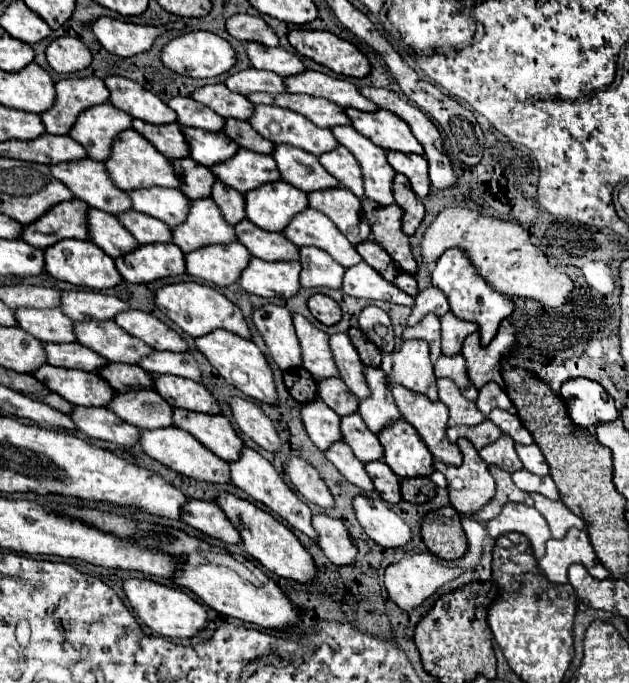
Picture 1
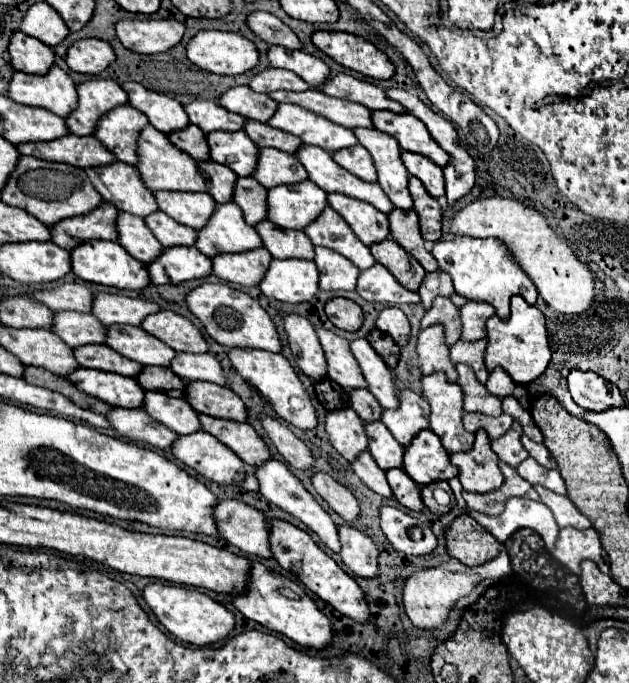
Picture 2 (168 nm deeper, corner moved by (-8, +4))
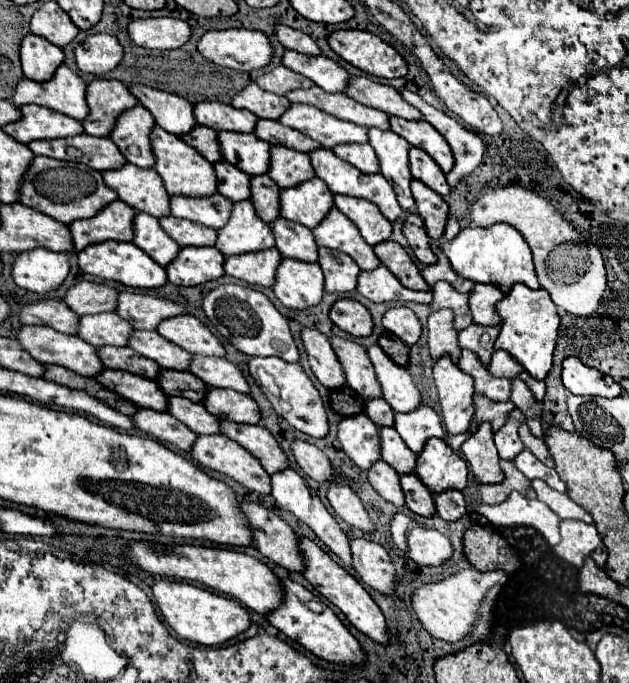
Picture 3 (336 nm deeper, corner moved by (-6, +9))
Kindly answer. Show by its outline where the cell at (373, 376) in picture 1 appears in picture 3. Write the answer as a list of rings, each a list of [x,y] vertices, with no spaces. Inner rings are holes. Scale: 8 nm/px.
[[[420,405],[418,409],[410,411],[410,413],[394,413],[394,427],[400,433],[402,441],[414,451],[420,453],[426,439],[430,437],[446,437],[446,431],[440,425],[440,417],[438,413],[428,407],[428,405]]]

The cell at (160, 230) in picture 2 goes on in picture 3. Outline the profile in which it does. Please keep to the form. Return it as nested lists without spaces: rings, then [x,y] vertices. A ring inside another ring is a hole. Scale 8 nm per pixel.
[[[172,215],[162,217],[162,219],[158,219],[158,221],[160,221],[162,229],[164,229],[180,247],[186,247],[186,245],[204,247],[204,245],[214,245],[214,241],[216,241],[216,231],[210,229],[210,227],[204,227],[204,225],[186,221],[186,219],[176,219],[176,217],[172,217]]]

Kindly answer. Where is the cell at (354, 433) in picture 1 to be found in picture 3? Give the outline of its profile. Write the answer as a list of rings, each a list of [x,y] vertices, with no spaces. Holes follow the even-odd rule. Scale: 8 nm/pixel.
[[[380,427],[380,455],[382,461],[394,467],[400,475],[414,473],[416,455],[398,437],[398,431],[394,427]]]

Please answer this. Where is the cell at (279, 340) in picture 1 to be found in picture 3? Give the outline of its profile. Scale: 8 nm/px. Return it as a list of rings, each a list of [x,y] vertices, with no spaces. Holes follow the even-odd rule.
[[[304,329],[300,331],[310,369],[314,371],[316,379],[328,387],[328,389],[338,389],[344,385],[344,375],[342,367],[330,347],[330,341],[324,333],[318,333],[314,329]]]

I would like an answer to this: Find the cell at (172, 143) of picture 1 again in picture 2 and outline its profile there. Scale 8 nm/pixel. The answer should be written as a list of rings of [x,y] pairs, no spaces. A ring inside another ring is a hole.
[[[190,124],[190,126],[186,126],[184,130],[172,132],[168,138],[170,138],[170,142],[172,142],[174,146],[178,146],[178,148],[184,150],[184,152],[188,152],[194,160],[198,160],[198,162],[210,160],[206,134],[204,134],[198,126]]]

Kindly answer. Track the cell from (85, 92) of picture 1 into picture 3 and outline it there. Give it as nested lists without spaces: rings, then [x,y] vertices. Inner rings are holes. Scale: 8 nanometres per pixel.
[[[94,79],[86,87],[86,93],[90,113],[82,119],[82,125],[84,131],[94,137],[106,137],[112,131],[116,117],[138,103],[128,87],[116,79]]]

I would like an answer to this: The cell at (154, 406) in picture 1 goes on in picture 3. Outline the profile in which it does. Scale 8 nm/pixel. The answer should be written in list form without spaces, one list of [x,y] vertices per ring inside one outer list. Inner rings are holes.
[[[168,397],[168,413],[182,421],[190,431],[198,435],[218,433],[218,419],[206,413],[202,403],[186,401],[184,397]]]

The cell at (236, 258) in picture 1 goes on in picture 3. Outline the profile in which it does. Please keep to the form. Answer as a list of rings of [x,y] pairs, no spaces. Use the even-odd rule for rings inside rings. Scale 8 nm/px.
[[[266,249],[258,253],[242,253],[238,257],[226,257],[224,261],[224,273],[232,275],[236,279],[242,279],[250,285],[262,285],[272,287],[274,285],[274,273],[280,263],[278,249]]]

